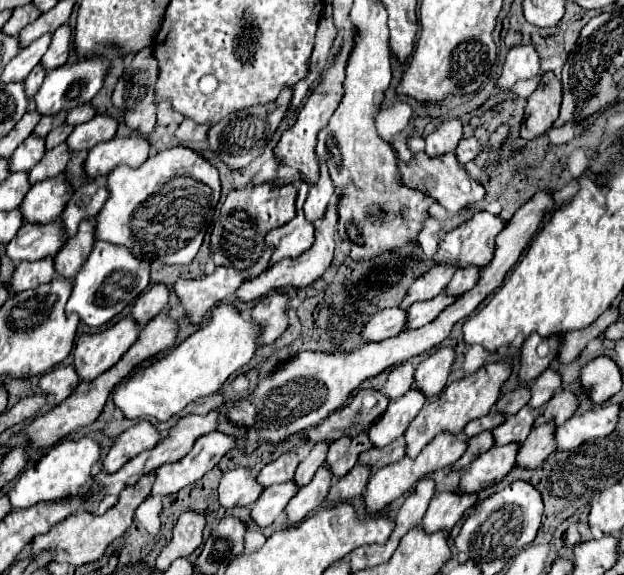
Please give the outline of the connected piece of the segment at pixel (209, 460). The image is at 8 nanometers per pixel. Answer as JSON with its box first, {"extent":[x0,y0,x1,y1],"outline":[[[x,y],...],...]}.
{"extent":[152,431,238,495],"outline":[[[214,431],[214,435],[202,435],[202,439],[198,439],[186,457],[156,471],[152,495],[170,495],[186,485],[192,485],[206,471],[214,469],[220,459],[234,447],[238,447],[238,439],[234,435],[220,431]]]}

